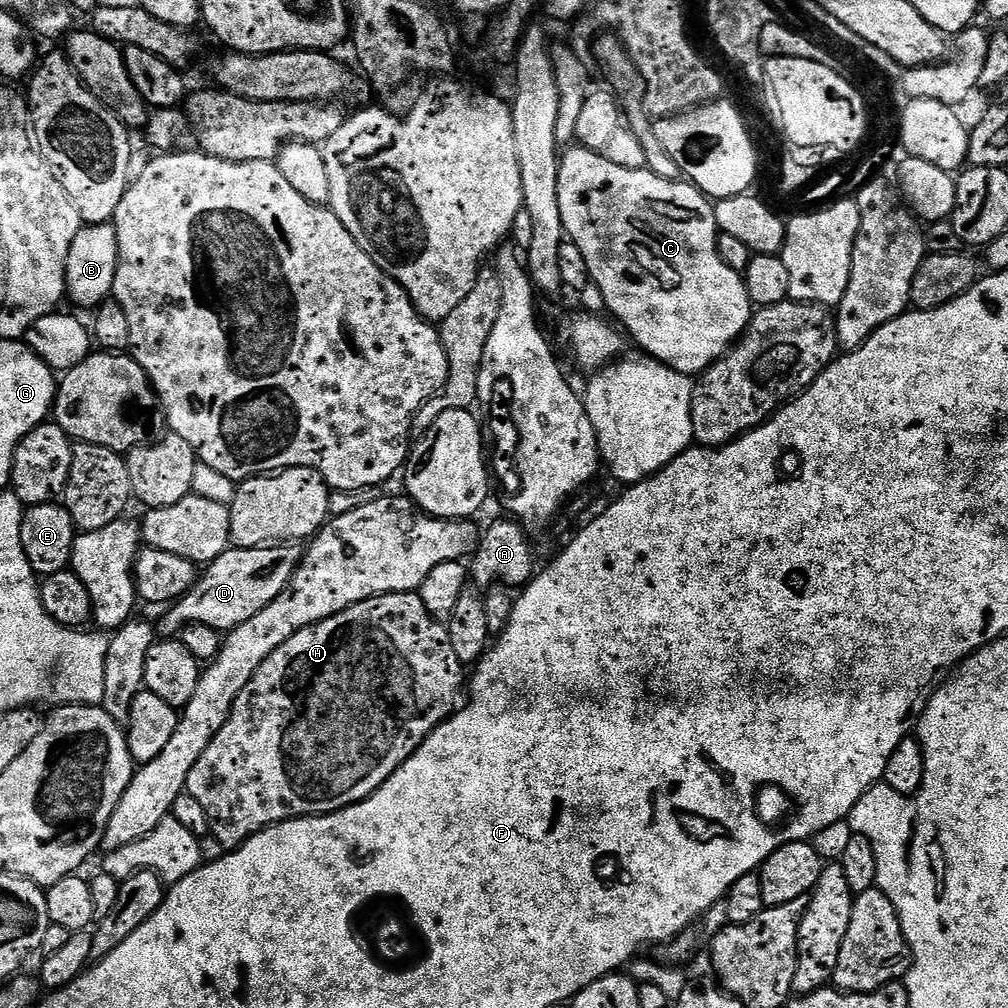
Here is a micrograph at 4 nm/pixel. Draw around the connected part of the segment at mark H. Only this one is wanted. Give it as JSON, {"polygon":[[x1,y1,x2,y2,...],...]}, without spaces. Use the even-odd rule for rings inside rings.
{"polygon":[[419,591,388,592,385,596,372,596,369,600,358,602,322,622,298,630,294,638,286,638,286,642,282,642,282,646,278,646,274,654,264,659,254,678,246,682,246,690,242,690,242,694,238,694,232,704,232,713,230,718,226,718,226,726,222,726,222,730,214,734,202,758,194,762,186,792,205,810,210,836,216,839,224,850,241,848,251,836,257,836,263,828,270,828,283,820,294,820,298,816,325,816,348,808,377,792,388,781,390,774,394,774,394,770,402,767,418,750,418,746,422,746,424,739,456,711,456,699,459,696,461,699,465,684,466,668,461,664,458,654,454,654,454,646,450,646,447,627,433,618,430,610,426,610,426,602,422,602]]}

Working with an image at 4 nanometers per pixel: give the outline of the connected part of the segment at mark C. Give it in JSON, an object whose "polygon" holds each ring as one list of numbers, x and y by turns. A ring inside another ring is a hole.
{"polygon":[[572,146,568,153,560,156,560,173,558,174,558,210,562,210,562,222,567,239,582,250,582,258,586,258,586,266,592,275,591,283,602,290,605,309,622,325,623,331,636,339,636,344,641,348,641,353,647,354,651,359,658,360,667,368,678,370,682,375,695,378,701,372,705,372,719,356,724,355,746,330,746,326,752,320,754,305,750,294,744,285,741,273,730,270,726,262,716,249,718,229,716,226,716,209,713,201,705,196,695,184,685,182,683,179,667,180,658,178,658,174,648,171,647,167,640,169,627,168,625,165,616,165,610,162,599,151,592,151,581,146]]}

